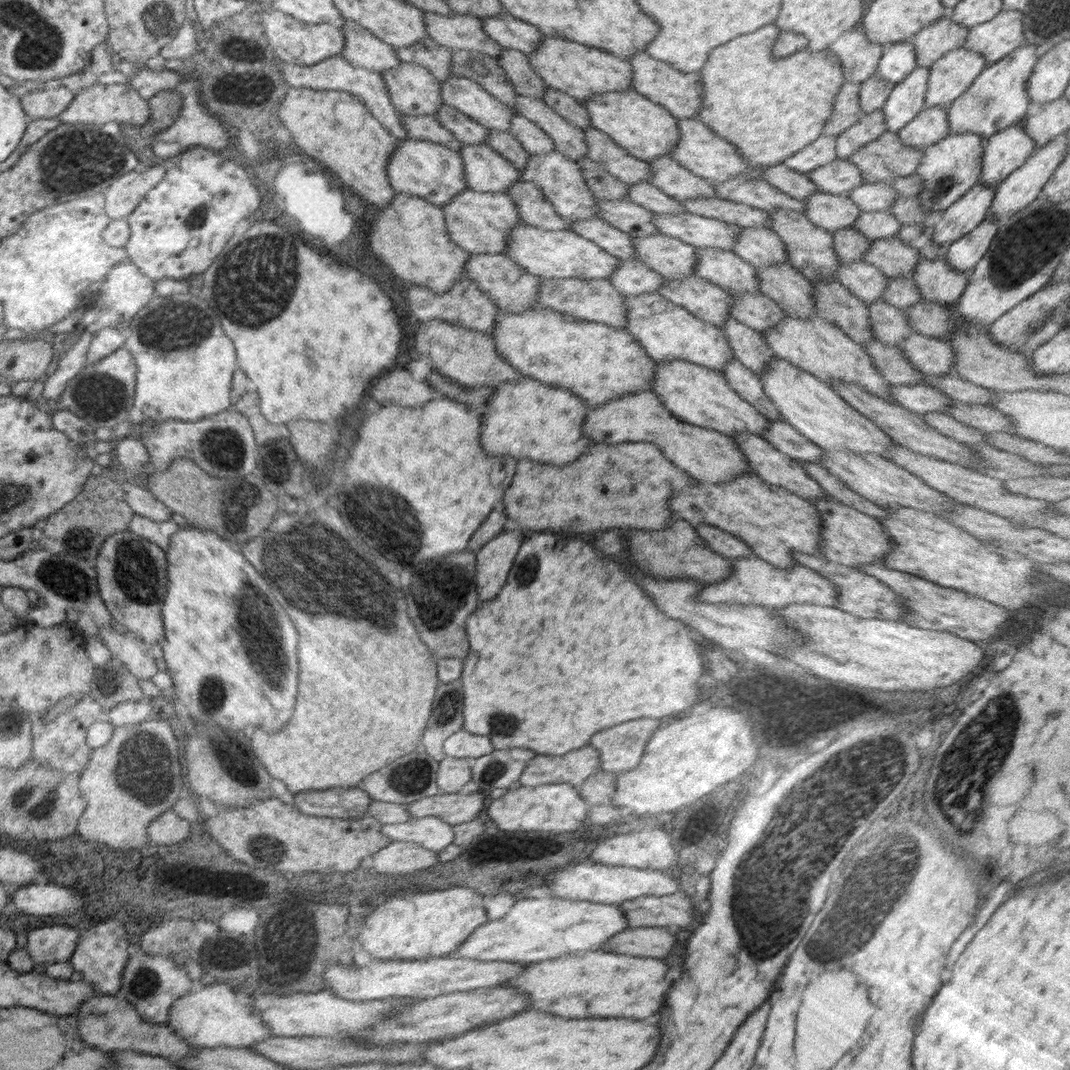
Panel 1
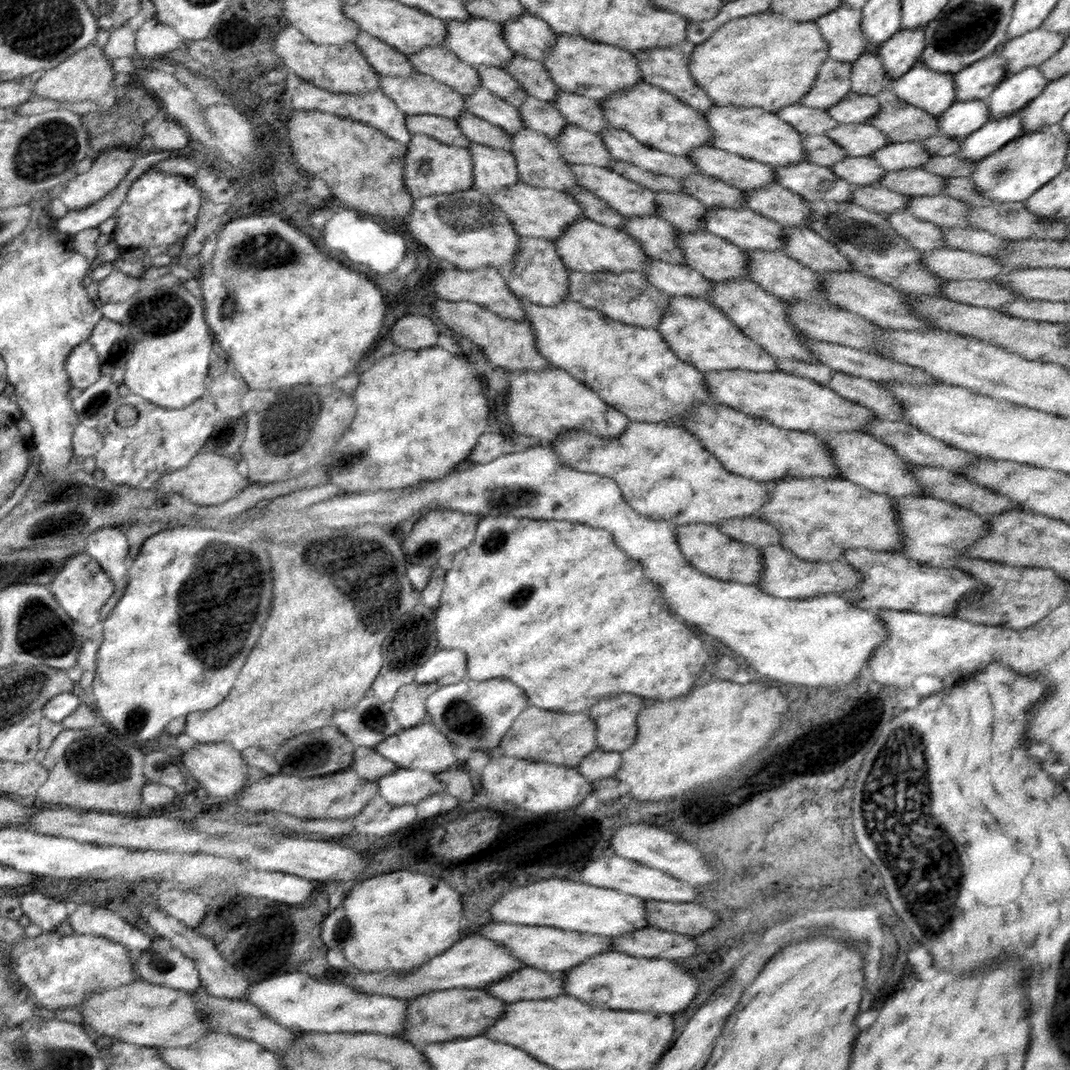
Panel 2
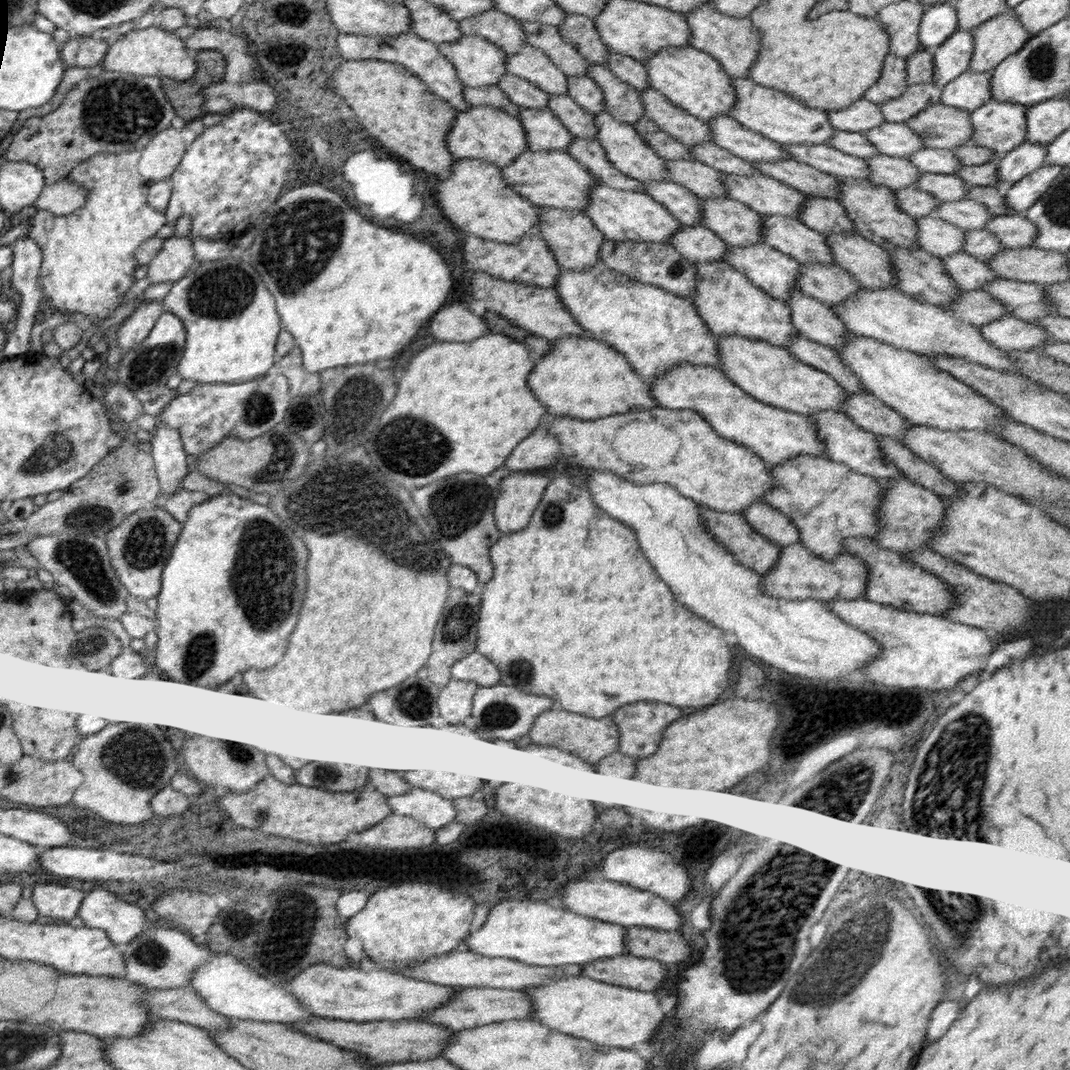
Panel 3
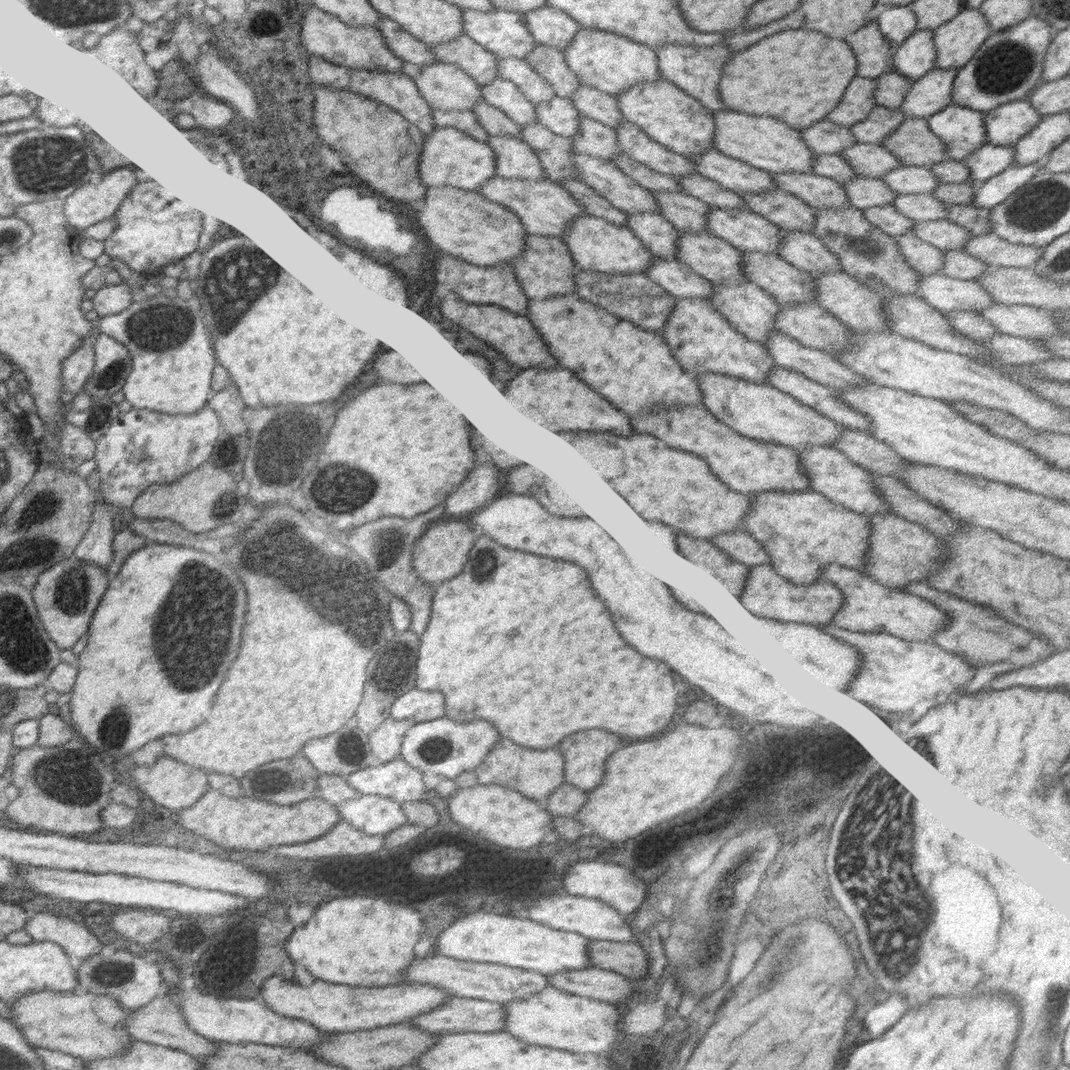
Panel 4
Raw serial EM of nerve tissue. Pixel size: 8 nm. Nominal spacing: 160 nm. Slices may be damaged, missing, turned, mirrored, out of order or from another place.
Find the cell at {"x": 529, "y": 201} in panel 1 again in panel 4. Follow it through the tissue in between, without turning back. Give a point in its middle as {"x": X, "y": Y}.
{"x": 594, "y": 204}

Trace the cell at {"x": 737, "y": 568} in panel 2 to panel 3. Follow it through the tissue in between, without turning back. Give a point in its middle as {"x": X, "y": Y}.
{"x": 733, "y": 531}

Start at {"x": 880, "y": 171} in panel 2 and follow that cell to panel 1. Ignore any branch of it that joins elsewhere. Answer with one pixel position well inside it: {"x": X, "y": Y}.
{"x": 832, "y": 212}

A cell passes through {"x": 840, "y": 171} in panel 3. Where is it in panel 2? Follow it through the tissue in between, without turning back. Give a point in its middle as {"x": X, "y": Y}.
{"x": 816, "y": 183}

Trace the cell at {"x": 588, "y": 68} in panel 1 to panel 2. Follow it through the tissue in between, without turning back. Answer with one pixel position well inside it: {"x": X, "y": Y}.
{"x": 591, "y": 69}

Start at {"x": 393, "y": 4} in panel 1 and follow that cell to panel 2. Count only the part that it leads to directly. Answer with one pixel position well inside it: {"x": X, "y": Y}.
{"x": 410, "y": 30}

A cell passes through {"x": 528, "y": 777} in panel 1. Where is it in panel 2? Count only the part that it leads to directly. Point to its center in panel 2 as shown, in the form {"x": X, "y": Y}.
{"x": 542, "y": 735}

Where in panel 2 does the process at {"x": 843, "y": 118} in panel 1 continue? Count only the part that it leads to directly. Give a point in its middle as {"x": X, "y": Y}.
{"x": 833, "y": 82}

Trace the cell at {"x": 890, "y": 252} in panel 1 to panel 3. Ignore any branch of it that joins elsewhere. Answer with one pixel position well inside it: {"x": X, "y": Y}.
{"x": 967, "y": 214}

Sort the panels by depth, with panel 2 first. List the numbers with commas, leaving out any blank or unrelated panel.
2, 4, 3, 1

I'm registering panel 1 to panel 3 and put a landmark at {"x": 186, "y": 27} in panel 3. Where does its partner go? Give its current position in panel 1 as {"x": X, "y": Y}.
{"x": 152, "y": 78}

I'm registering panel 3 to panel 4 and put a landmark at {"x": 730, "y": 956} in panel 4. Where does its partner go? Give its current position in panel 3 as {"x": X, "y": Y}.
{"x": 793, "y": 956}

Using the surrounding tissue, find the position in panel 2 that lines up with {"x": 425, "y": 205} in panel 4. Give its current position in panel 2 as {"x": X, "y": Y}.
{"x": 391, "y": 203}

